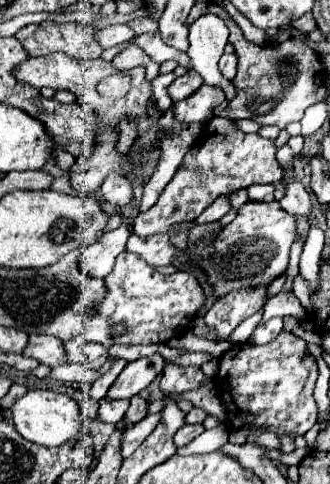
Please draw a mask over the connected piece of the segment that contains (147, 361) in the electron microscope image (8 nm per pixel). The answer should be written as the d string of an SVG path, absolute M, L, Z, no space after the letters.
M152 354L152 356L138 358L134 362L128 362L126 368L116 378L116 382L110 386L106 398L124 400L138 394L162 372L162 366L164 366L164 358L160 354Z

